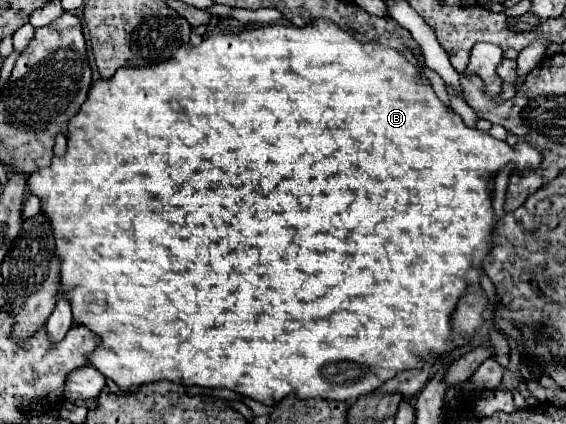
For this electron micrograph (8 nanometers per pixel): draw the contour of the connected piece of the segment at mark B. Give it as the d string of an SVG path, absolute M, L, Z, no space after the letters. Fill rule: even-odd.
M323 19L305 25L305 27L295 27L295 25L267 25L255 28L246 28L241 33L235 35L213 35L203 39L199 47L181 47L173 59L159 63L157 67L139 67L137 71L117 71L113 79L109 81L97 81L89 95L87 101L81 105L81 111L69 121L69 135L67 135L67 153L63 157L53 157L51 165L45 169L35 171L27 183L33 195L41 199L41 209L43 213L51 219L53 223L53 235L57 241L57 255L63 261L61 267L61 289L69 287L69 299L73 299L73 317L75 323L81 323L101 335L103 343L97 347L93 355L89 355L91 365L95 365L107 379L113 379L121 389L131 389L131 387L141 387L143 383L151 383L155 379L167 379L179 385L199 385L199 387L225 387L231 391L237 391L245 397L257 399L265 405L271 405L273 401L285 399L289 393L297 395L299 399L309 399L309 397L323 397L323 399L333 399L333 401L355 401L361 395L367 395L375 391L381 383L387 379L393 379L397 373L405 369L421 369L427 361L423 355L431 355L433 359L443 359L451 351L455 351L453 345L453 325L451 317L457 309L459 299L465 295L465 291L471 285L479 285L479 277L483 273L483 261L495 247L493 243L493 231L497 225L493 205L491 205L491 195L489 195L489 183L491 177L495 177L501 169L505 169L509 163L513 169L531 169L535 171L541 165L543 155L537 153L535 147L531 147L525 141L517 141L515 147L511 147L507 141L495 139L485 131L479 131L475 127L467 127L463 119L449 109L431 89L431 83L425 75L419 73L415 63L405 57L403 53L391 49L391 47L381 47L377 43L359 43L353 39L347 31L339 29L335 23L325 23Z

